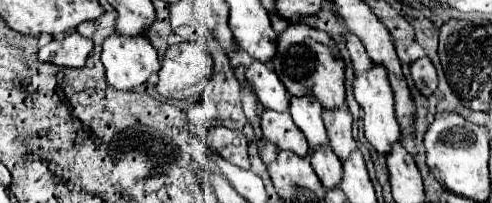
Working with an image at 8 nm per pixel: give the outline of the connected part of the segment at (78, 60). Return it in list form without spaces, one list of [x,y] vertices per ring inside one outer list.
[[[73,32],[73,34],[53,38],[47,46],[43,46],[39,50],[39,60],[53,62],[57,66],[81,68],[85,66],[85,60],[91,48],[93,48],[91,38],[85,38],[79,32]]]

